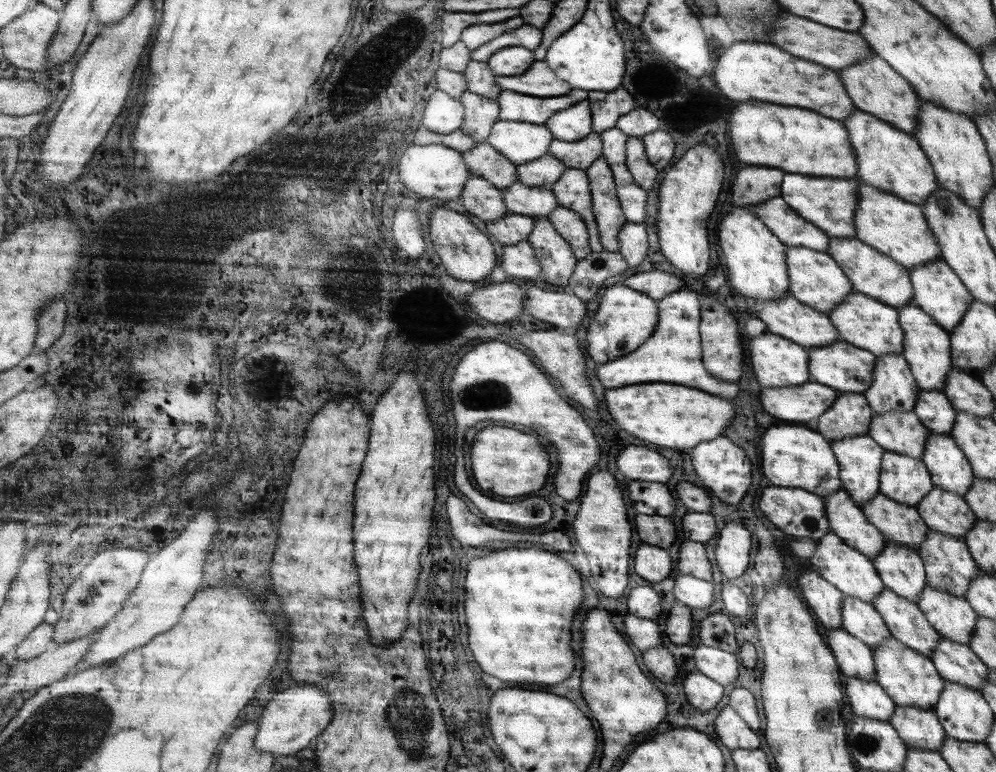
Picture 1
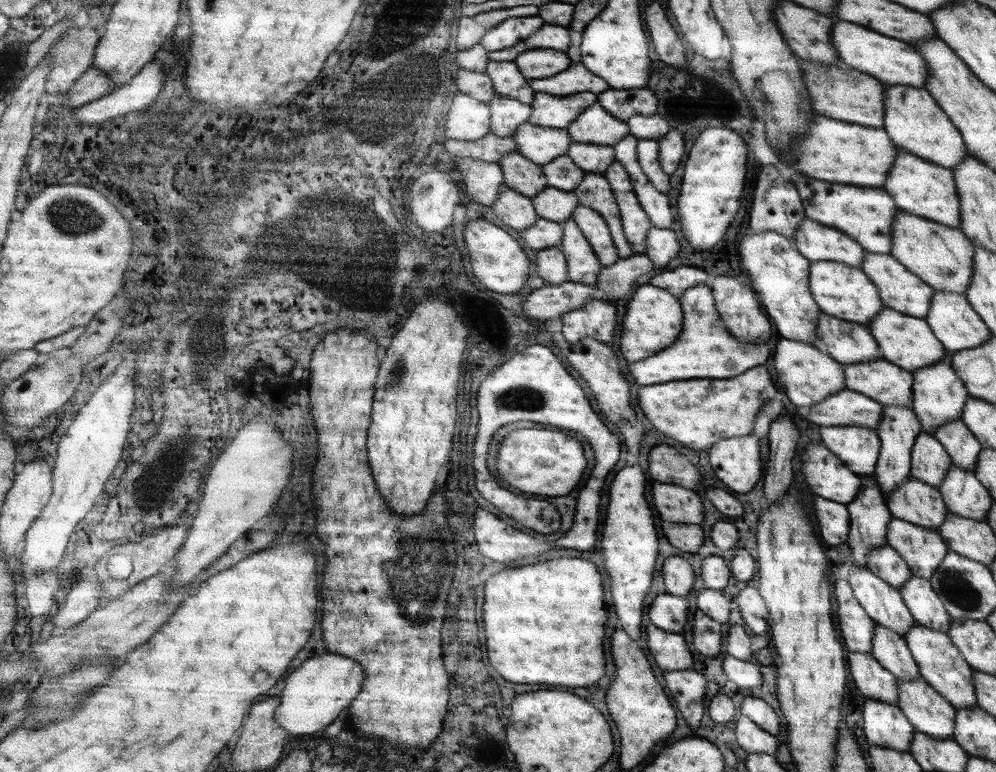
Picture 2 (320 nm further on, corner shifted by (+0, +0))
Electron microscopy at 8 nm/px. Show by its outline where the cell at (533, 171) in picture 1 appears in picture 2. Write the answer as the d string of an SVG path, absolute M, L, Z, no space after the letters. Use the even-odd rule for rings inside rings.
M567 154L541 165L541 168L548 180L548 186L563 192L572 191L577 187L585 173Z

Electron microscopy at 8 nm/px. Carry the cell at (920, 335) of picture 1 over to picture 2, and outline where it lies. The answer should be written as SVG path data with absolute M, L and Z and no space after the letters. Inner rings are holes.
M946 351L946 356L942 356L940 362L912 372L914 385L912 386L911 408L916 414L917 421L921 424L921 433L929 436L932 436L933 429L961 419L965 401L968 400L967 389L952 368L950 354L949 351Z

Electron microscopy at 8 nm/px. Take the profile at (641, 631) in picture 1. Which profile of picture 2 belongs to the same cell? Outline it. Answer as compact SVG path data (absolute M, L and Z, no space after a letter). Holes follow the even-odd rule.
M649 624L645 628L647 650L661 670L692 668L692 654L680 634L668 633Z

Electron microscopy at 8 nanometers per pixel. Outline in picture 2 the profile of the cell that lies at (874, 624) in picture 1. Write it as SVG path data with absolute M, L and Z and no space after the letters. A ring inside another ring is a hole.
M876 624L869 654L899 681L920 676L920 669L908 648L907 641L888 628Z

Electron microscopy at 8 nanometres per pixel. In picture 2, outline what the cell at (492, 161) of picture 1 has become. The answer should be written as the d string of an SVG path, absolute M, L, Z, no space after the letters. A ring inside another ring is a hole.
M517 152L502 156L497 164L503 173L504 186L523 196L531 199L548 186L541 166Z

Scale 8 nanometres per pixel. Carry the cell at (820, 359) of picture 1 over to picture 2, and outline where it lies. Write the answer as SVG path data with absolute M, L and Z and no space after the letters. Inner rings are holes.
M883 358L845 364L844 376L849 378L846 389L851 392L861 393L885 407L912 407L912 373Z

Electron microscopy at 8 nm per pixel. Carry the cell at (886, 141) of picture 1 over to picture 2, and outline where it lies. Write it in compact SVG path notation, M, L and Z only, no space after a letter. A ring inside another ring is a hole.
M896 148L896 152L897 164L893 164L893 172L889 174L889 184L885 186L885 192L893 192L893 200L897 200L898 211L959 229L962 222L960 201L957 199L952 169L941 168L931 161L921 160L920 157L913 156L901 148Z

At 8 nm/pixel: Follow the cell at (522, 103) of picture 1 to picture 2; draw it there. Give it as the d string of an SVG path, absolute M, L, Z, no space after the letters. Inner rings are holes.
M535 92L530 112L529 124L545 128L566 129L587 106L595 104L595 94L577 92L573 96L549 96Z

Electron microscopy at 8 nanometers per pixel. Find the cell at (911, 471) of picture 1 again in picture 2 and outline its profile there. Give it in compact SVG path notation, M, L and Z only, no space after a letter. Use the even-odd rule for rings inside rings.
M913 478L890 492L886 504L892 518L909 521L935 533L949 513L939 489Z

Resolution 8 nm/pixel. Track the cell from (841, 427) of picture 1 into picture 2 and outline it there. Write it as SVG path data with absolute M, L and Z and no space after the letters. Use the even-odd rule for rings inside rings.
M821 427L821 444L836 455L859 477L875 475L880 452L880 437L875 429L865 427Z

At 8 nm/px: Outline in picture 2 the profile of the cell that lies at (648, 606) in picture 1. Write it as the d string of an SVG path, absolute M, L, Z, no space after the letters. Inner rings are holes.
M660 593L649 607L649 622L664 632L681 635L687 622L687 607L684 597Z

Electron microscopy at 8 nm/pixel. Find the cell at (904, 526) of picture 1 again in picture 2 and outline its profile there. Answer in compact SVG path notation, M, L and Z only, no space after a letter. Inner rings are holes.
M891 518L885 545L899 553L911 573L929 580L948 554L943 538L909 521Z

